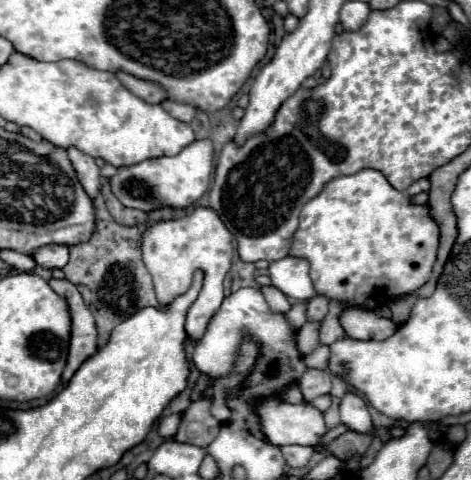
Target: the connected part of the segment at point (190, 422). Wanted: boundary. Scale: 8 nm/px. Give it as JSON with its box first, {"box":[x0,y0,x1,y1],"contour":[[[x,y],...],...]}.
{"box":[174,397,222,447],"contour":[[[210,397],[196,399],[184,411],[182,423],[174,439],[180,443],[192,443],[198,447],[210,445],[222,427],[222,423],[210,415],[210,405],[212,405]]]}

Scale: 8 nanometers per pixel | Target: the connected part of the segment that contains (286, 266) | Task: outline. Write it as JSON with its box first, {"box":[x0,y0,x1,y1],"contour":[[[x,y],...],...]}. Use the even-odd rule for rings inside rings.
{"box":[270,257,316,301],"contour":[[[284,257],[270,263],[270,279],[276,289],[296,301],[308,301],[316,295],[308,277],[308,261],[298,257]]]}

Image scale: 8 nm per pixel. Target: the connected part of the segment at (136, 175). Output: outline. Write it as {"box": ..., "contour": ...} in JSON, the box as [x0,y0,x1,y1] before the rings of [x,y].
{"box":[110,139,214,211],"contour":[[[204,139],[204,141],[190,143],[174,157],[154,157],[138,165],[120,167],[118,173],[110,177],[112,193],[120,199],[122,205],[140,211],[152,211],[166,205],[184,209],[194,201],[198,201],[208,189],[208,181],[212,173],[212,151],[214,151],[212,143]]]}

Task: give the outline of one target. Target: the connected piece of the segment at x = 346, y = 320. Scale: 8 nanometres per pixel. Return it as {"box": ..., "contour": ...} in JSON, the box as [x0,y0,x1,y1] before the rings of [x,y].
{"box":[340,307,398,341],"contour":[[[360,307],[344,309],[340,315],[340,323],[348,337],[362,339],[362,341],[366,341],[366,339],[382,341],[398,329],[398,325],[394,325],[390,319],[378,317],[374,311],[360,309]]]}

